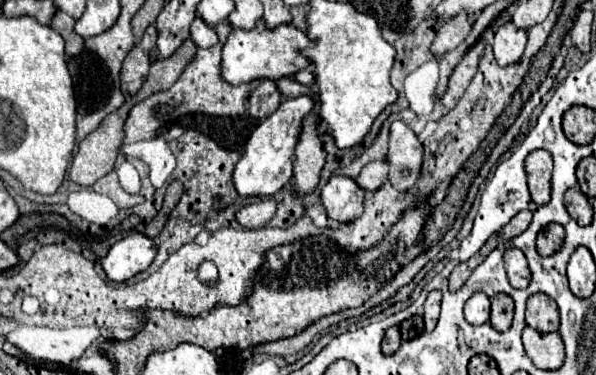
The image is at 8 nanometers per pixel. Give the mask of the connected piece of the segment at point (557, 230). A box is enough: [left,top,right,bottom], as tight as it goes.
[537,223,565,255]

